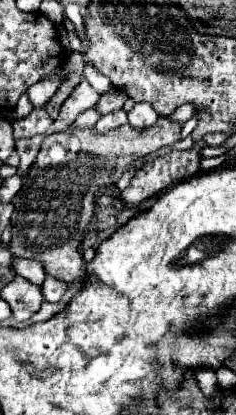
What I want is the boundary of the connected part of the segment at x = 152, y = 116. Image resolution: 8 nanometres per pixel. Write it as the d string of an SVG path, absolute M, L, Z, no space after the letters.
M146 102L135 103L134 108L128 112L128 122L132 124L132 128L136 130L146 130L148 126L152 126L158 120L158 114L154 112L154 108Z

